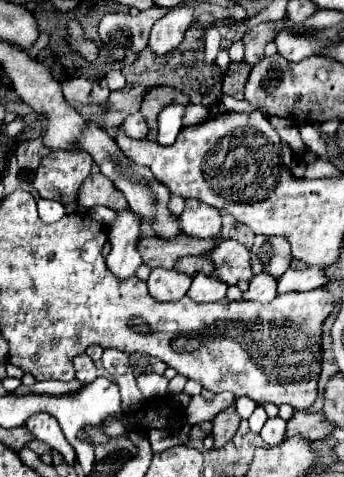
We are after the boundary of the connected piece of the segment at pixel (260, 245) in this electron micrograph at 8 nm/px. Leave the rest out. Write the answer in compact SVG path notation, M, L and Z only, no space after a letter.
M255 236L251 248L253 274L267 272L273 278L281 278L291 264L291 248L281 236Z

